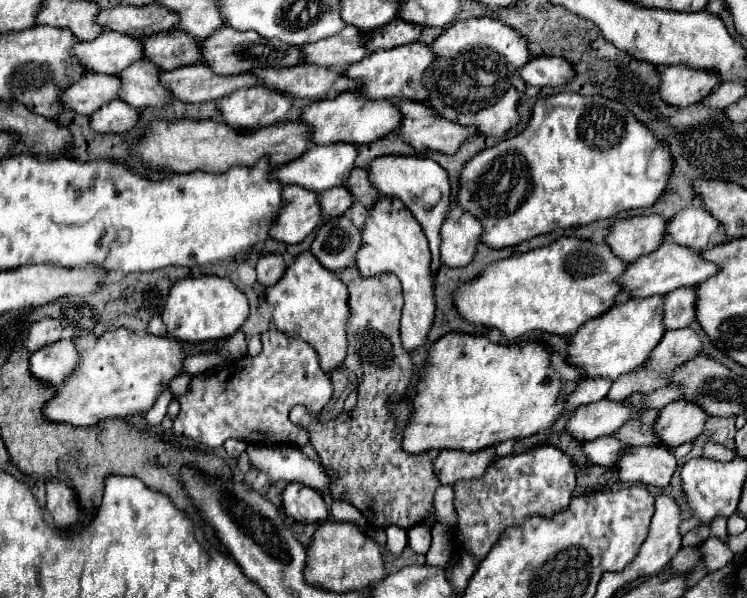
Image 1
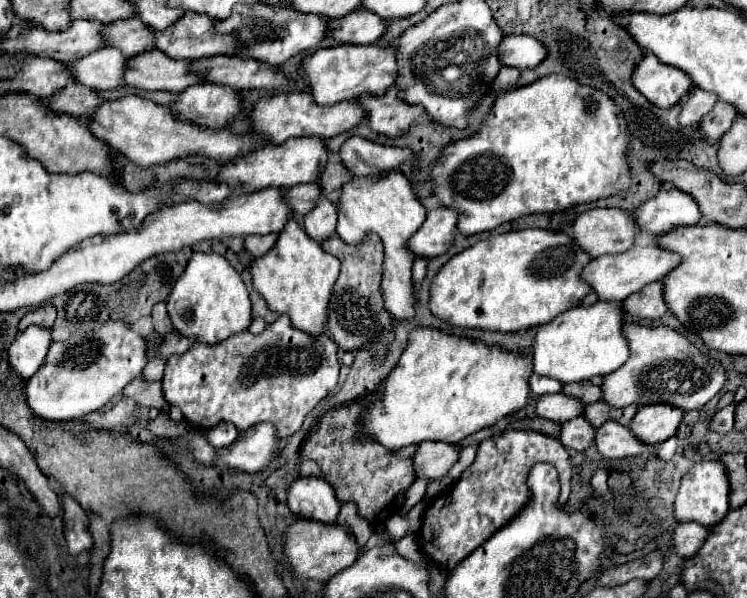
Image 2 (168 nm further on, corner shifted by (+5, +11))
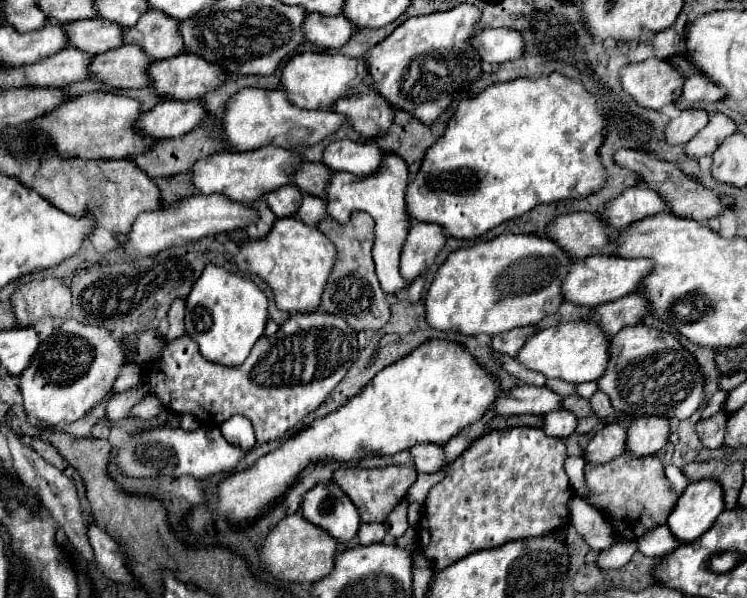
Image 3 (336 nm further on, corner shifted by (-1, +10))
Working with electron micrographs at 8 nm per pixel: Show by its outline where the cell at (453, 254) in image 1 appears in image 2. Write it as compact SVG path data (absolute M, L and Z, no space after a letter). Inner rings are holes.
M440 207L428 211L422 227L412 235L408 247L416 257L438 257L446 253L454 243L454 233L458 225L458 211L452 207Z

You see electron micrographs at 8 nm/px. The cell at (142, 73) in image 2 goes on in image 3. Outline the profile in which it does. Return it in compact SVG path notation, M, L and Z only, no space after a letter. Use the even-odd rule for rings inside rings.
M120 46L96 54L90 62L90 78L110 88L144 88L150 86L146 68L152 60L138 46Z

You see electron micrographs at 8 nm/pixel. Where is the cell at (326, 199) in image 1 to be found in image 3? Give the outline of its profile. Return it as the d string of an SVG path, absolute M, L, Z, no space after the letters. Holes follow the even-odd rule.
M288 184L288 186L280 186L278 190L272 190L264 198L266 198L270 210L278 218L284 218L284 216L294 216L294 212L300 206L300 198L302 196L300 196L300 190L296 190L296 186Z

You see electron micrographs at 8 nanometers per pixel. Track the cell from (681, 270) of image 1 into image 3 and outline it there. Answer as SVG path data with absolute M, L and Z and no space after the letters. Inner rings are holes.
M600 254L600 256L588 256L584 260L576 260L566 278L562 280L562 294L566 302L572 302L576 306L598 306L604 302L612 302L616 298L628 296L630 292L634 292L640 284L640 280L644 278L644 274L648 274L652 262L646 258L616 258L610 254Z

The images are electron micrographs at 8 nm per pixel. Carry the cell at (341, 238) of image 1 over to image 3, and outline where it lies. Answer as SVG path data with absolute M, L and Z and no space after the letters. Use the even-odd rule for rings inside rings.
M306 194L306 196L302 198L302 204L300 204L296 216L298 216L302 222L306 222L306 224L316 226L316 222L326 216L324 206L326 206L326 202L324 202L322 198L312 198L312 196Z

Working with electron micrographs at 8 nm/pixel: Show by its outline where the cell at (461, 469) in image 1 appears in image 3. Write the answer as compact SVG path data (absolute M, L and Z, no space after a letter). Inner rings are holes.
M416 444L408 452L418 472L438 472L444 466L444 452L438 444Z

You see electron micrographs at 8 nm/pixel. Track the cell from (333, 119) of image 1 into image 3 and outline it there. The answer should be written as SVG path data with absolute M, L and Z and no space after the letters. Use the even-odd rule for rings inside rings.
M244 88L226 102L220 136L224 138L224 142L228 142L228 146L232 146L238 152L256 150L268 144L286 150L298 150L318 144L326 136L334 134L342 124L344 116L332 110L296 110L296 106L288 106L284 90Z

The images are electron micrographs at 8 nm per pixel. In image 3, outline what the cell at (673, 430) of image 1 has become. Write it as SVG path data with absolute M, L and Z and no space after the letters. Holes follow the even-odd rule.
M642 416L634 418L626 430L626 452L634 458L656 454L670 434L670 420L660 416Z

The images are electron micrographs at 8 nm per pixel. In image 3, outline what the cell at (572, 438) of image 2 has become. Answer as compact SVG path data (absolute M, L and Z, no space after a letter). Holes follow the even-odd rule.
M552 410L542 416L542 430L548 436L570 436L576 428L576 418L568 410Z

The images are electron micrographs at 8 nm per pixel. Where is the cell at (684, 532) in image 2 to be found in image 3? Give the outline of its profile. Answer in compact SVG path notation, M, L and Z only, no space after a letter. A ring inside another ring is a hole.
M658 526L656 530L650 530L648 534L644 534L644 538L638 540L638 550L646 556L654 556L654 558L662 558L668 552L672 552L676 546L680 546L680 542L672 536L672 532L668 530L668 526Z

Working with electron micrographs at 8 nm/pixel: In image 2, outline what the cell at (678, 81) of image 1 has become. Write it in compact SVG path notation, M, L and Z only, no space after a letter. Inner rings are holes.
M652 53L644 55L644 59L636 65L632 83L646 99L650 99L650 103L658 107L676 105L694 85L694 81L690 81L682 69L664 65Z

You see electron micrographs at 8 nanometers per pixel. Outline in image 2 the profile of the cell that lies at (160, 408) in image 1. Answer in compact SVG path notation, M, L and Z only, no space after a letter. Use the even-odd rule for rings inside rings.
M144 379L132 381L126 387L126 395L132 399L136 397L136 403L142 411L148 411L152 407L166 411L166 407L168 407L168 403L162 395L162 383L160 381L144 381Z

